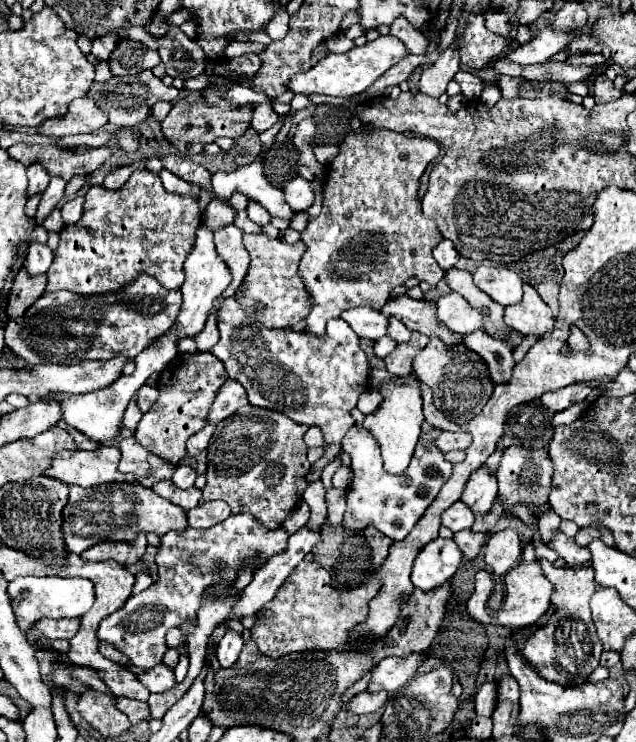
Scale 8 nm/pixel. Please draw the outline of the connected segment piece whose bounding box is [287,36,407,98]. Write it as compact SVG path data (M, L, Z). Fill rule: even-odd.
M381 36L373 42L367 42L361 48L353 48L347 54L327 54L323 60L319 60L309 72L295 74L291 80L287 80L287 90L291 90L295 96L311 96L311 94L325 94L325 96L357 96L363 90L367 90L379 76L383 76L391 66L401 62L407 56L403 42L399 42L395 36Z

